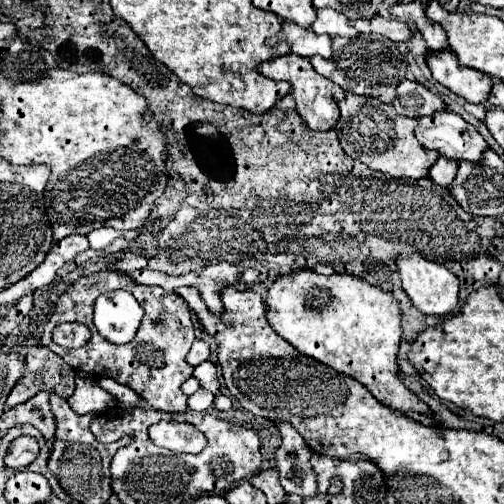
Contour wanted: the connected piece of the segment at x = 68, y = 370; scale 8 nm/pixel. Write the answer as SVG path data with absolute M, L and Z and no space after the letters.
M33 346L27 352L23 380L25 390L21 392L21 398L19 398L19 380L13 386L11 394L7 396L9 408L35 396L41 390L41 382L47 390L53 390L61 398L69 398L75 390L75 370L61 356L53 354L45 346Z

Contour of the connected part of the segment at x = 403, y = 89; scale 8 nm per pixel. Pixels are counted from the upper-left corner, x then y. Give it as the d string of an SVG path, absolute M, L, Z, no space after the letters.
M413 80L399 82L397 98L393 100L393 106L399 114L411 116L411 118L431 116L433 112L445 108L443 100L437 94L433 94L429 88L425 88L419 82L413 82Z

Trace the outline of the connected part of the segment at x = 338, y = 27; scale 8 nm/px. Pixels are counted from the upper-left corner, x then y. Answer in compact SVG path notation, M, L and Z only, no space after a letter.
M333 8L317 10L317 18L311 24L311 30L315 30L317 34L329 34L329 36L353 36L355 34L345 14Z

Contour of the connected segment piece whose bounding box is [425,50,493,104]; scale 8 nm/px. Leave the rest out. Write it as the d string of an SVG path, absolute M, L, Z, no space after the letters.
M429 50L425 54L425 62L439 84L449 88L457 96L463 96L467 102L485 104L485 94L489 94L489 86L493 86L493 80L487 74L459 66L457 56L451 50Z

